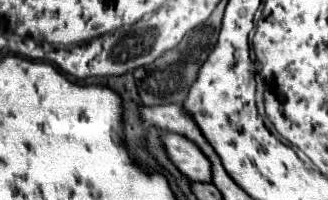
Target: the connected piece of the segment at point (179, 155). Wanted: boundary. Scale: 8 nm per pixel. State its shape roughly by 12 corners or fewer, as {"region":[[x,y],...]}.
{"region":[[159,138],[167,156],[193,182],[211,182],[209,160],[191,140]]}

